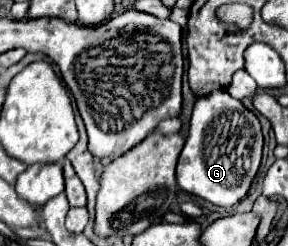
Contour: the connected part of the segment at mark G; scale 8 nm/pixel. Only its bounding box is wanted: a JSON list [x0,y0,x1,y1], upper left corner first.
[177,89,263,207]

